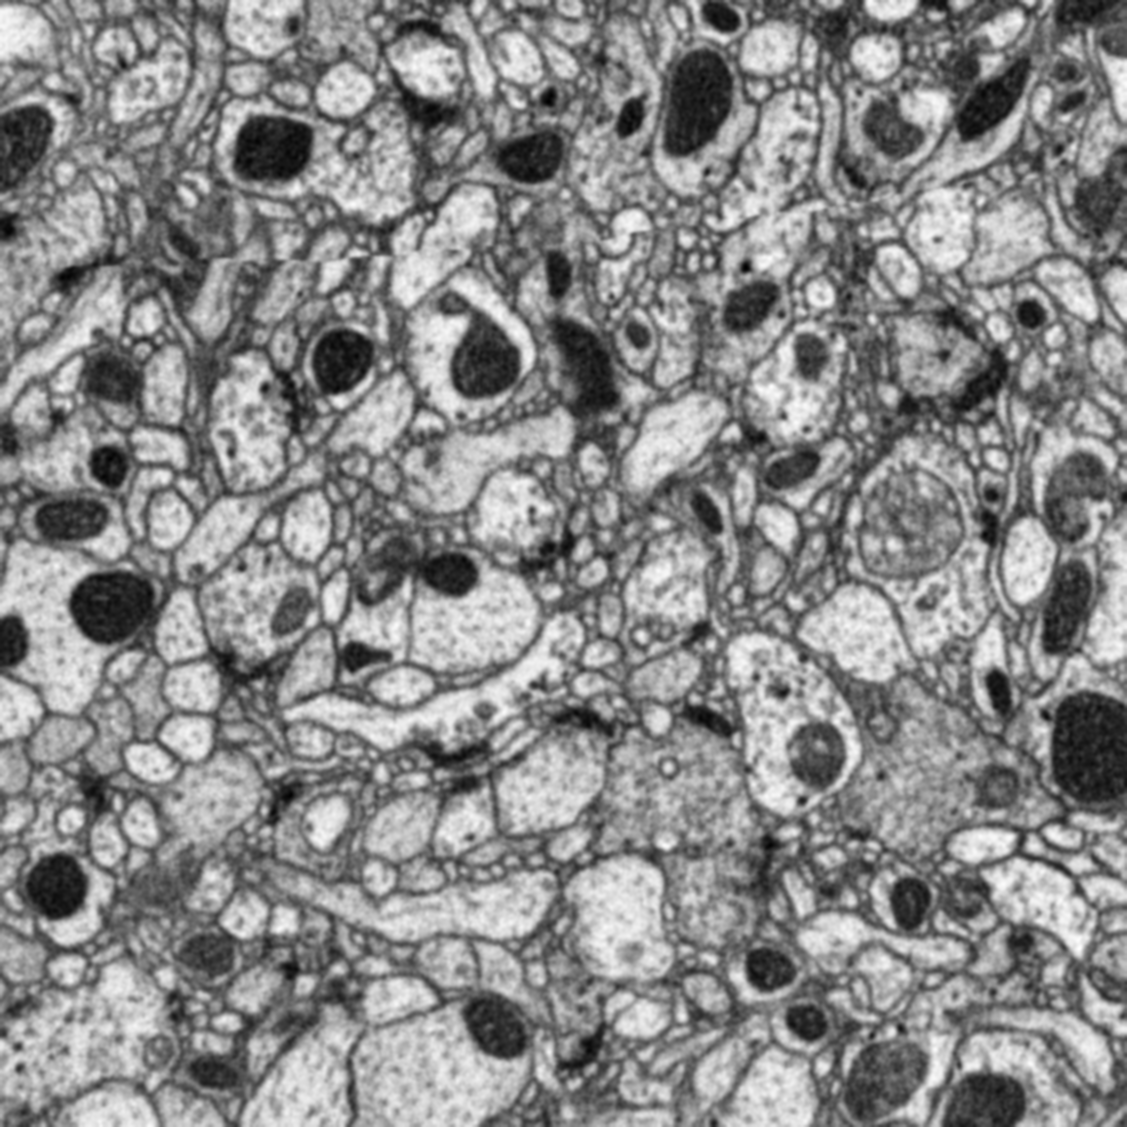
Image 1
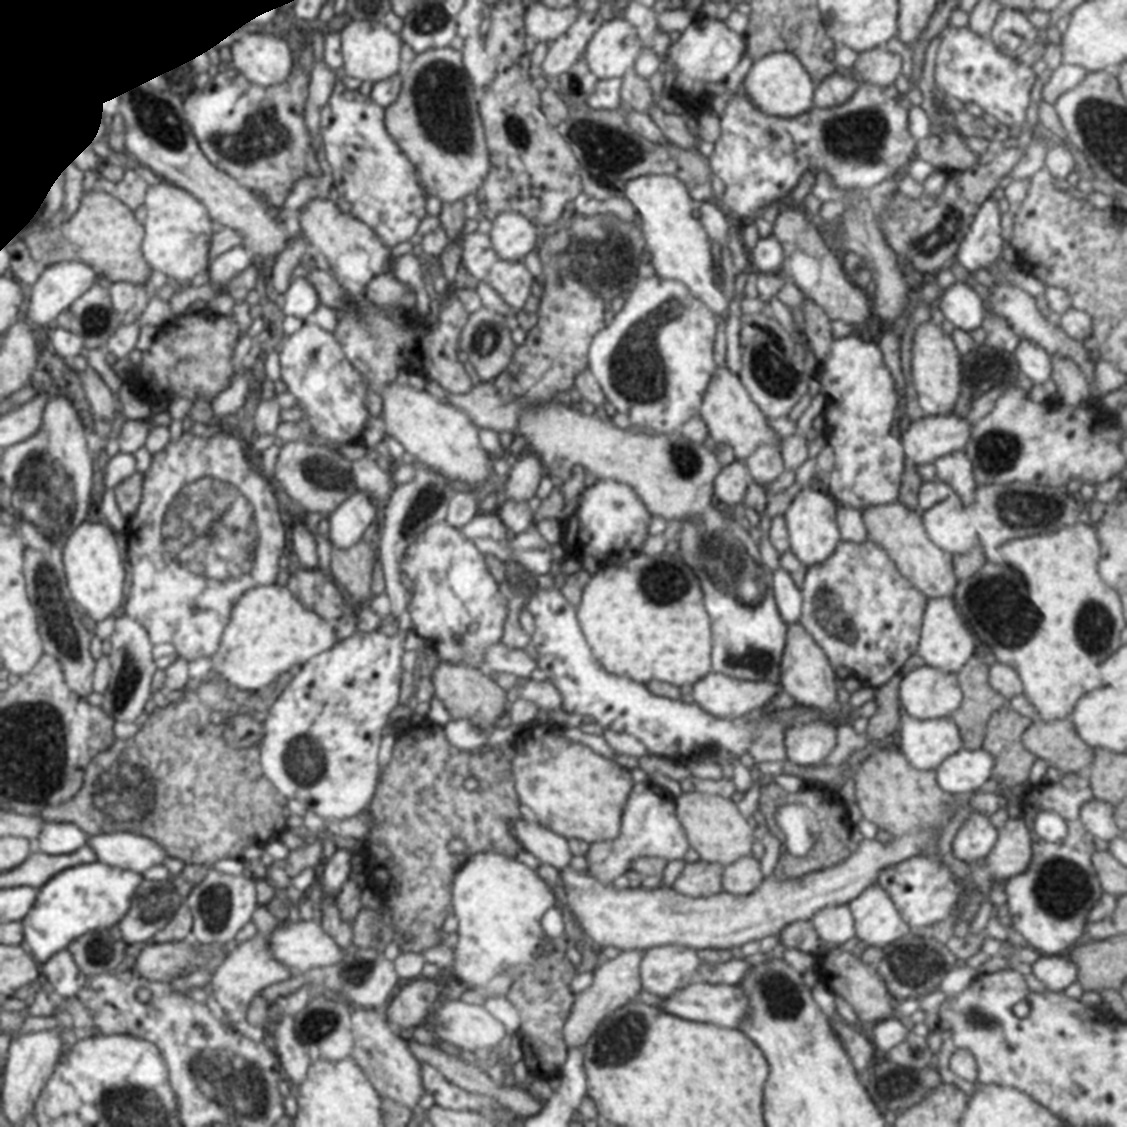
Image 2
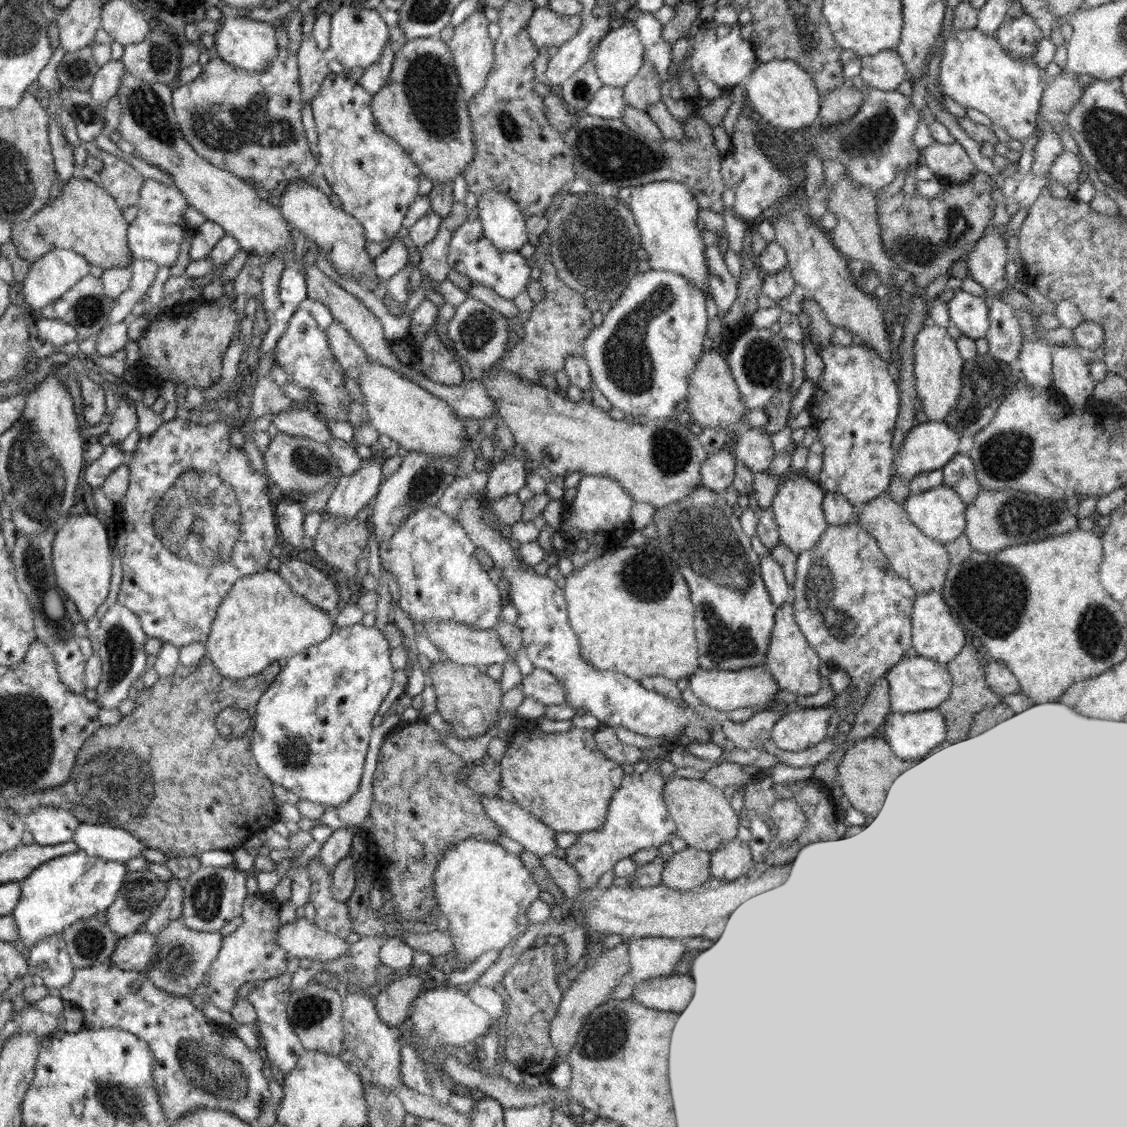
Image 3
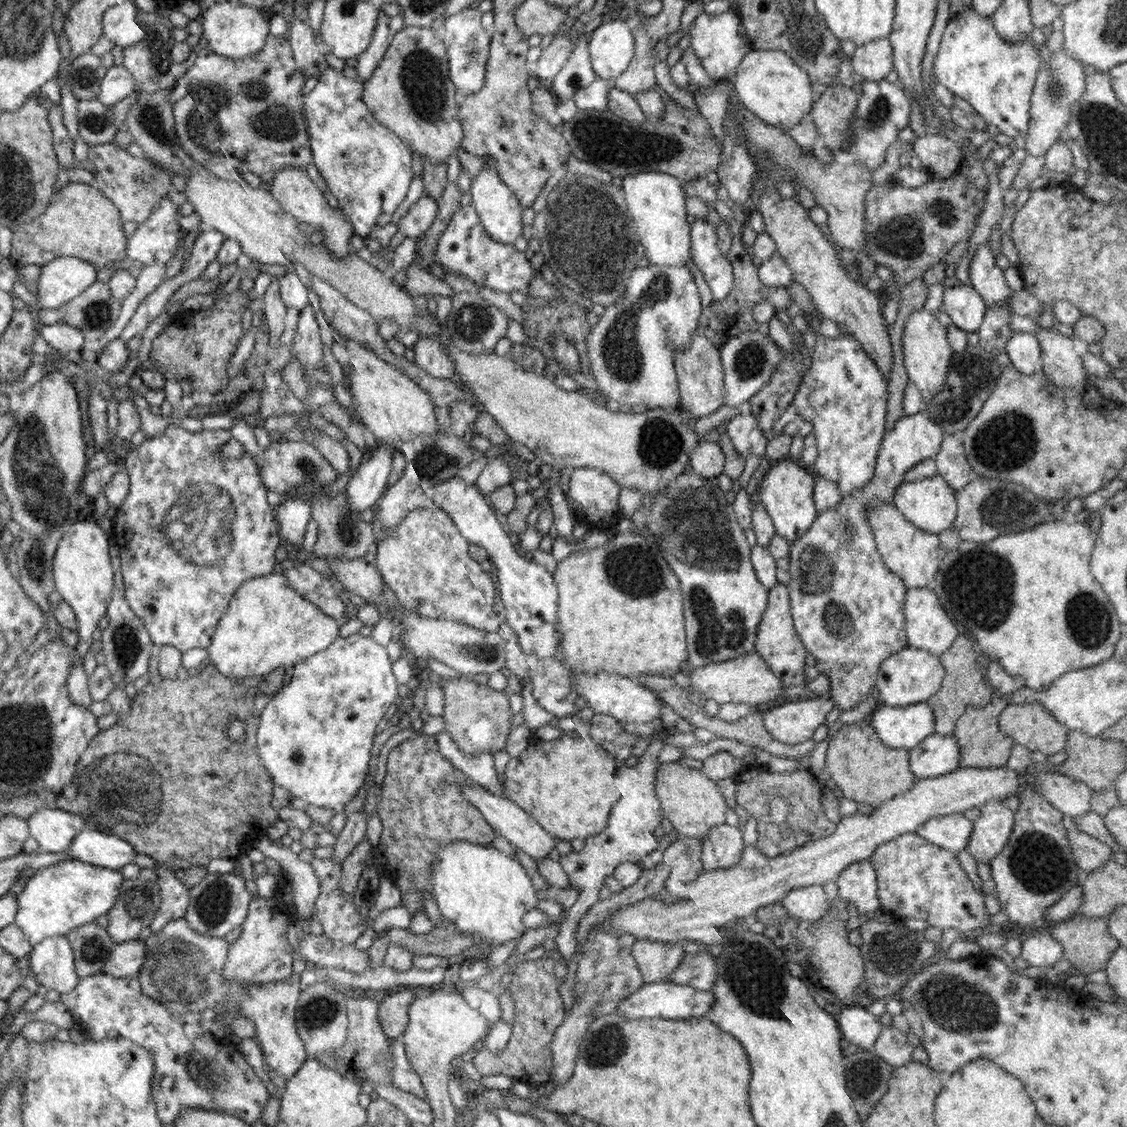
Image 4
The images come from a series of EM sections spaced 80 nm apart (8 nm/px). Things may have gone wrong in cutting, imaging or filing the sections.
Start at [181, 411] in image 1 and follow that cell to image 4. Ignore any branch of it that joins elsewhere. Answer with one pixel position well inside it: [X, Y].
[927, 354]

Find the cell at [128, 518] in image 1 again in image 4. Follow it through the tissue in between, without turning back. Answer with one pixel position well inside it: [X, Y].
[952, 463]

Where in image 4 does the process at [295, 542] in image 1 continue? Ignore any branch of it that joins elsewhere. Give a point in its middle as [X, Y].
[787, 490]

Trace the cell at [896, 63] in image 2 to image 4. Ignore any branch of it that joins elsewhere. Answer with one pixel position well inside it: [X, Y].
[873, 60]

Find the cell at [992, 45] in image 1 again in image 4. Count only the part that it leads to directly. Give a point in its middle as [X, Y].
[125, 25]

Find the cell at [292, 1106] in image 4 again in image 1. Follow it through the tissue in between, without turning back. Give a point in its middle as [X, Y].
[776, 1094]

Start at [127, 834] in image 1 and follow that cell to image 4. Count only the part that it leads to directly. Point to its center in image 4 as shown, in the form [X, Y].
[952, 832]

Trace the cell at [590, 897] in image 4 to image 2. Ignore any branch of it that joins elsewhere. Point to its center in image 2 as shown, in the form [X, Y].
[649, 827]

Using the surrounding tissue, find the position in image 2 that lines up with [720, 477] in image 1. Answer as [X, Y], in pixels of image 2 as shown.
[403, 484]

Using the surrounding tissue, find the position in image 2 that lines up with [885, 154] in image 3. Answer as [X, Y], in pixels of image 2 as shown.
[877, 146]

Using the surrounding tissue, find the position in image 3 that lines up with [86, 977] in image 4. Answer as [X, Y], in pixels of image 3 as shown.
[81, 969]

